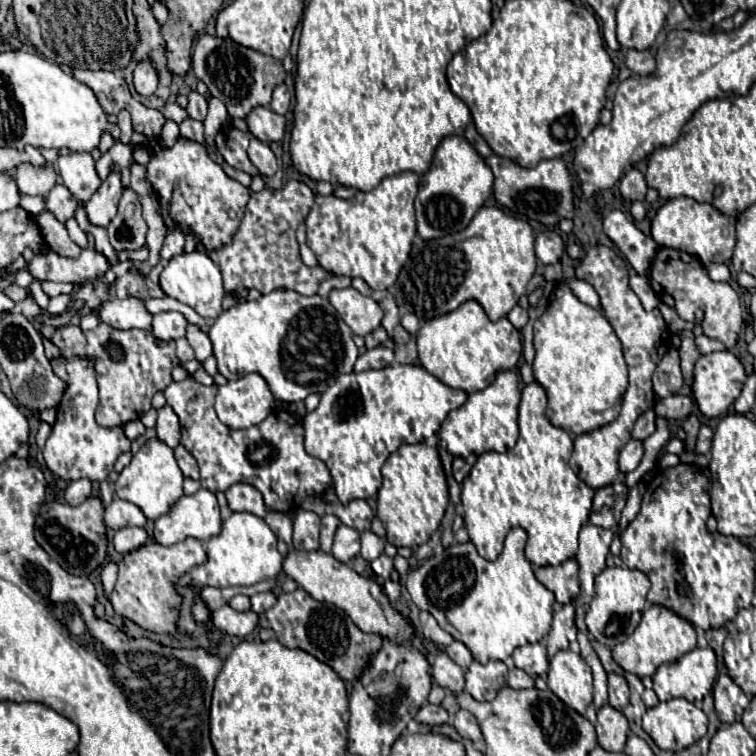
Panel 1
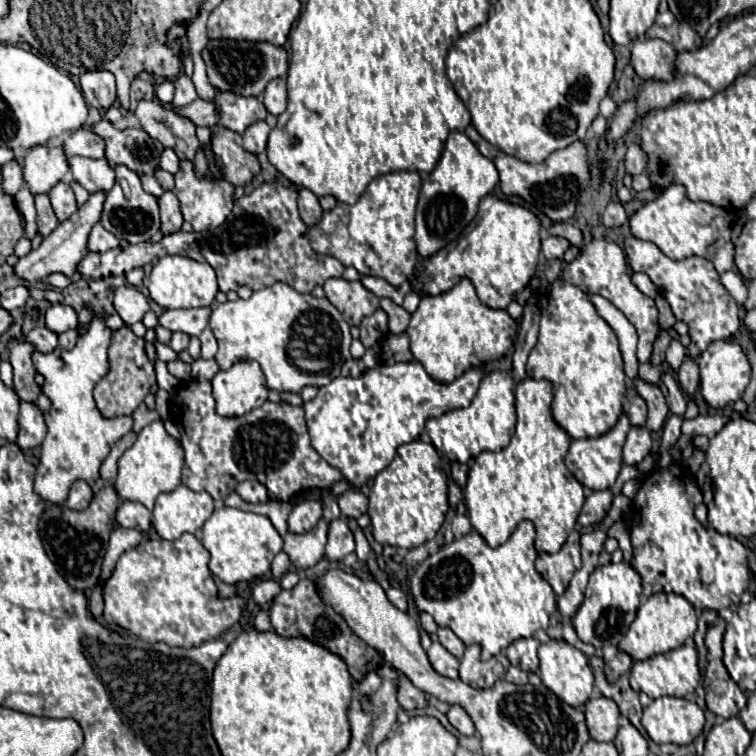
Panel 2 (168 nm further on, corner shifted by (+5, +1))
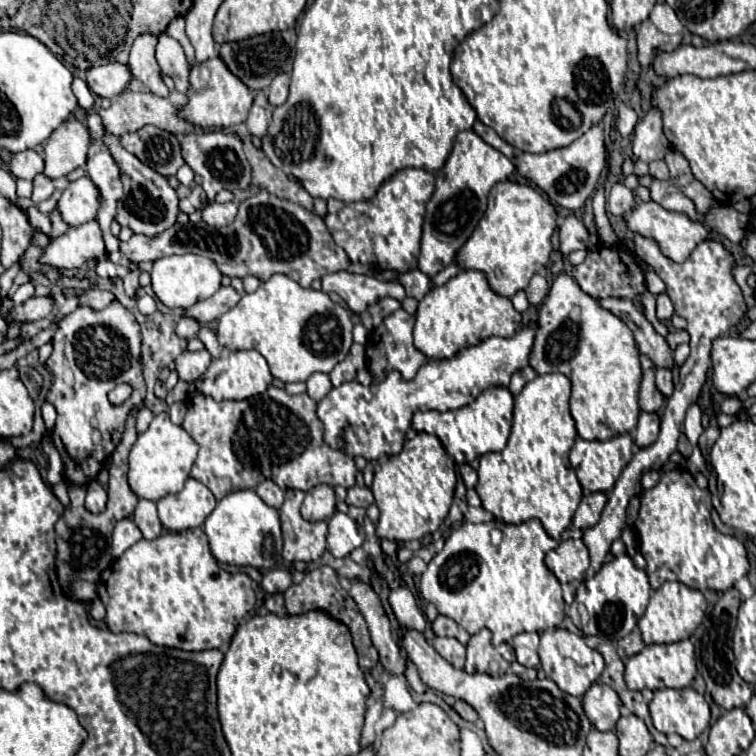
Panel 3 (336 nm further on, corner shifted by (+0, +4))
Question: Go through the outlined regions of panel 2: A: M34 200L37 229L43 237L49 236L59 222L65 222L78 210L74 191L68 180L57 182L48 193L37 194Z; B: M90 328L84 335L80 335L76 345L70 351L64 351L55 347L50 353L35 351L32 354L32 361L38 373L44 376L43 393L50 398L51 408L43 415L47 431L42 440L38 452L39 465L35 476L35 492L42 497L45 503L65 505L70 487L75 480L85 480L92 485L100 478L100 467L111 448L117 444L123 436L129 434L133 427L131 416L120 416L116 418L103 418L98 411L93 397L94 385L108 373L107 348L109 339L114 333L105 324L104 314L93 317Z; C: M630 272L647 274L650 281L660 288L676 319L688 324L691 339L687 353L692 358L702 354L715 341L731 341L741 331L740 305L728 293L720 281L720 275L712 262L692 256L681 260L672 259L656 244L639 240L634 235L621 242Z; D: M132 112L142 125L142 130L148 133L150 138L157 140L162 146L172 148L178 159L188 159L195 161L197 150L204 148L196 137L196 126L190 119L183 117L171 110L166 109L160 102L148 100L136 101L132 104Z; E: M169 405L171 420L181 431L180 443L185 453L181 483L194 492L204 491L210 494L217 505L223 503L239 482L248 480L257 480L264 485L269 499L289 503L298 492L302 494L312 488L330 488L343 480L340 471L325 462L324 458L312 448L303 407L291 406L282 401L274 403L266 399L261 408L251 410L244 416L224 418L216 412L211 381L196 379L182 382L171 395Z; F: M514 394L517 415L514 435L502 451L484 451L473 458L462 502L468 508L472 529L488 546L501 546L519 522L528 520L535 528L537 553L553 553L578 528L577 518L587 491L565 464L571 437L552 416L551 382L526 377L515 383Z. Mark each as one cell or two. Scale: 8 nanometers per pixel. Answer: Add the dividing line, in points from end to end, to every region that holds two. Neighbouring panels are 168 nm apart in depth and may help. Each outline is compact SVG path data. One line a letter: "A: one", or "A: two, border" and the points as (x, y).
A: two, border (47, 193), (46, 195), (53, 212), (59, 221)
B: one
C: one
D: one
E: one
F: one

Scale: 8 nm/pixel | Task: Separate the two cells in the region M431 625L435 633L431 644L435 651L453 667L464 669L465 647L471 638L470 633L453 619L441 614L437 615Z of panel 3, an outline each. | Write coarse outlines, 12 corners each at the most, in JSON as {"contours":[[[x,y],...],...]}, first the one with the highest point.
{"contours":[[[437,615],[431,625],[435,636],[454,637],[462,645],[471,638],[467,630]],[[435,636],[435,651],[453,667],[464,669],[466,645],[454,637]]]}

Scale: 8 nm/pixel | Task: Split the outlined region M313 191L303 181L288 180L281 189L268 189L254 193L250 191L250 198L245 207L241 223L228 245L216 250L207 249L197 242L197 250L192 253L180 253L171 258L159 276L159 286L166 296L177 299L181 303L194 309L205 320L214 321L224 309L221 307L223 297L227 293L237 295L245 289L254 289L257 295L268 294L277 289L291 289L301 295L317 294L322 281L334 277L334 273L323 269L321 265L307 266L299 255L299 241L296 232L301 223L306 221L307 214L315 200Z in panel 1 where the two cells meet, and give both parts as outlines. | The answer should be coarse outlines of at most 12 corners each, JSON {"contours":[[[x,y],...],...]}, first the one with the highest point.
{"contours":[[[303,181],[254,193],[228,245],[197,242],[224,290],[317,294],[296,232],[315,200]],[[193,251],[159,276],[166,296],[214,321],[226,295],[219,265]]]}

